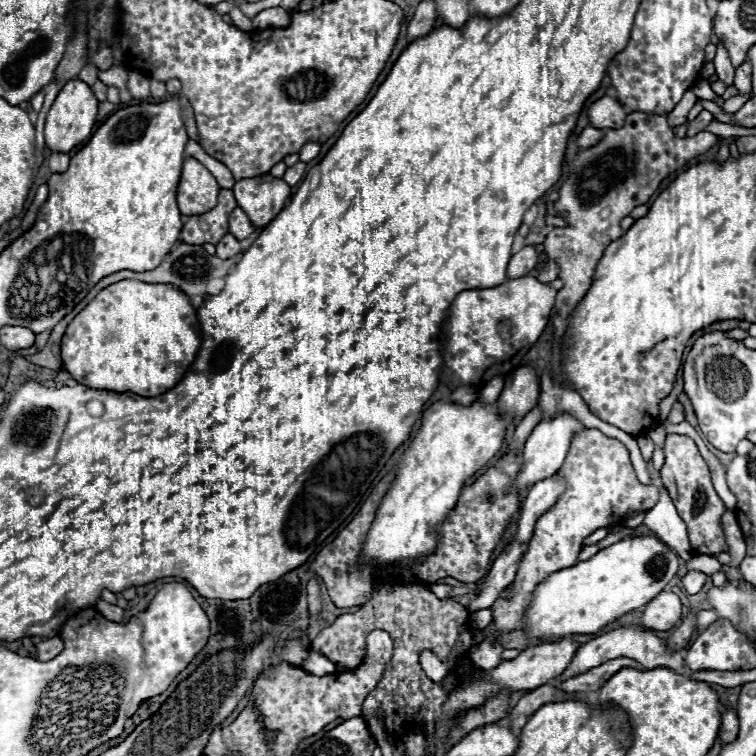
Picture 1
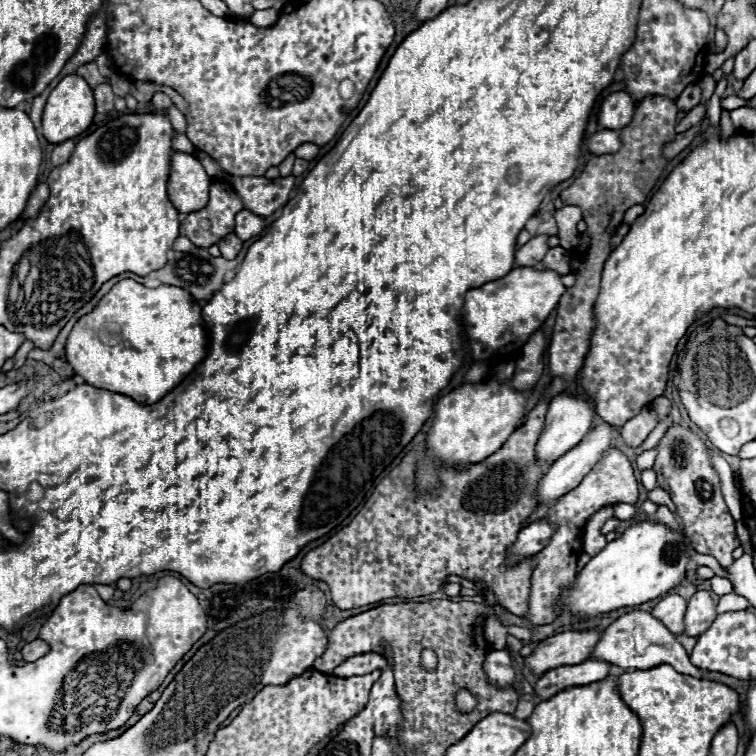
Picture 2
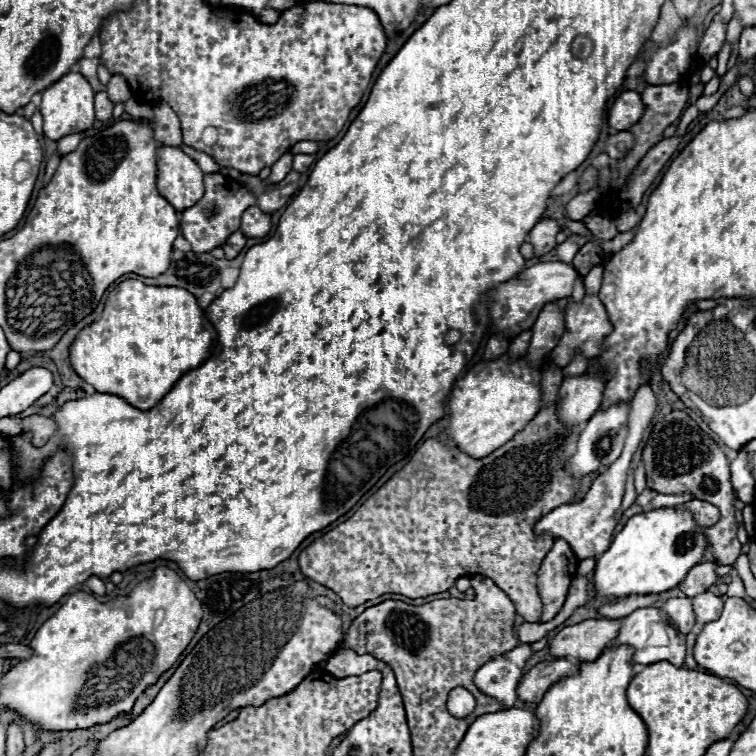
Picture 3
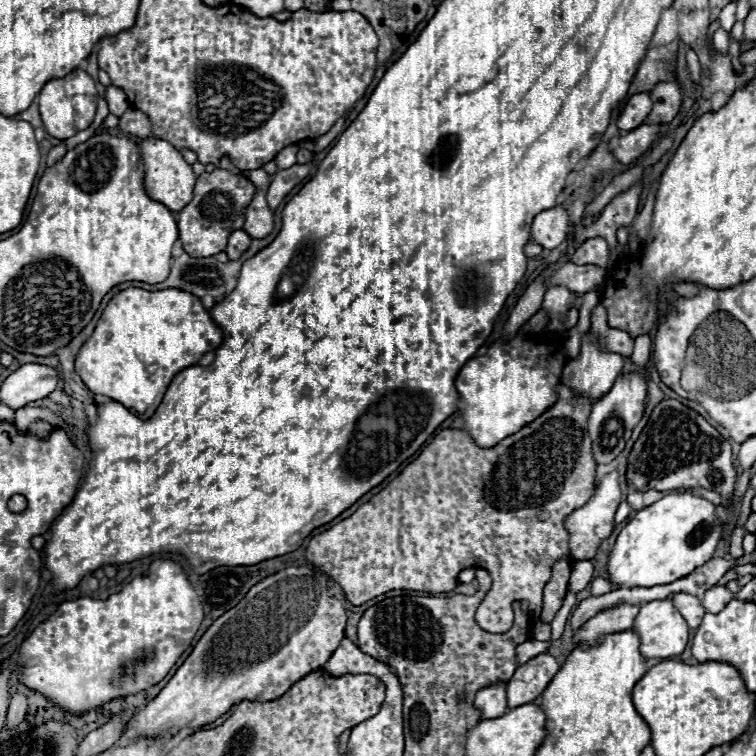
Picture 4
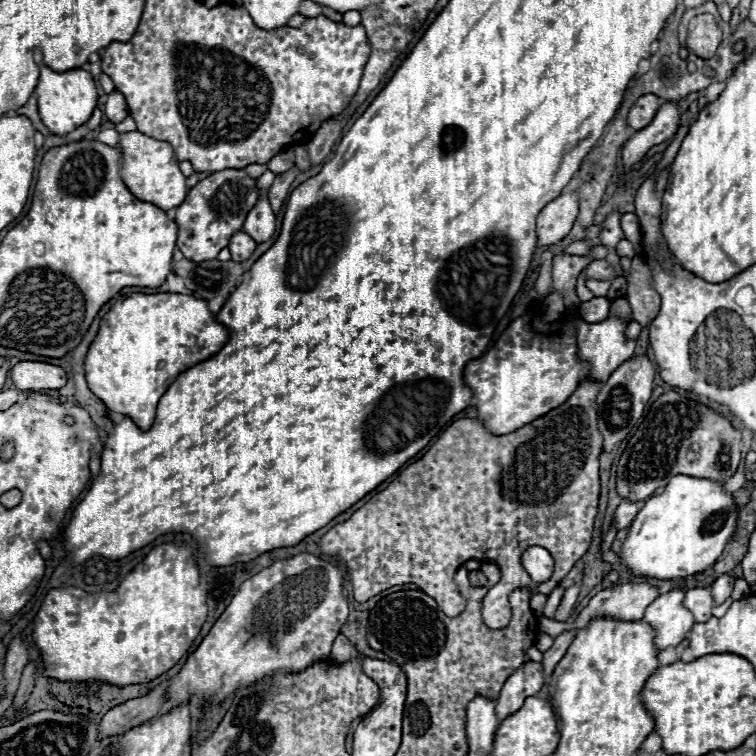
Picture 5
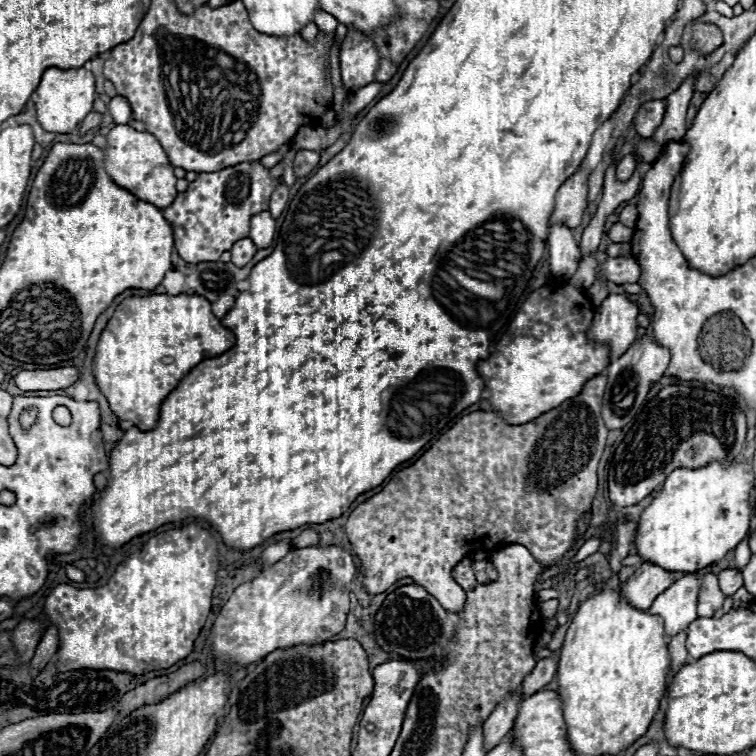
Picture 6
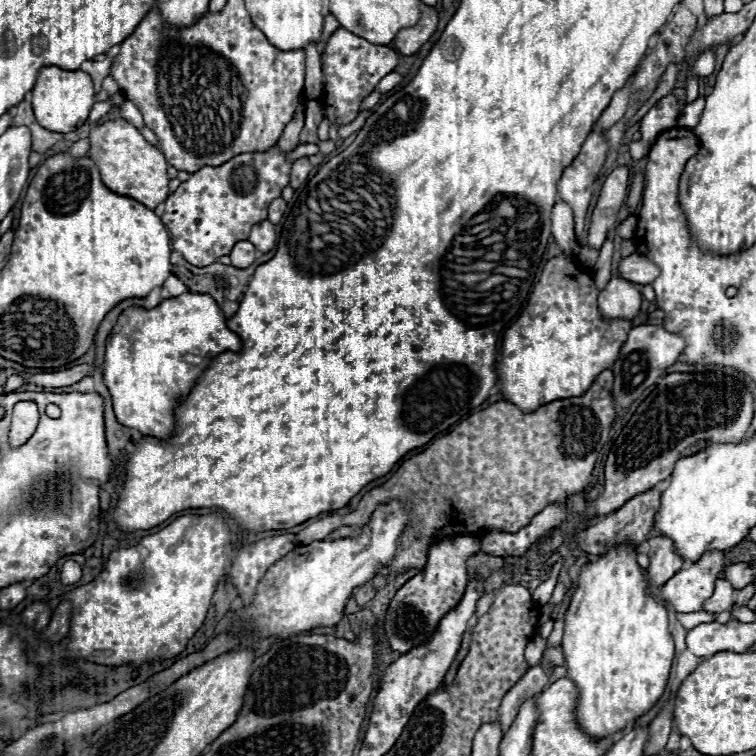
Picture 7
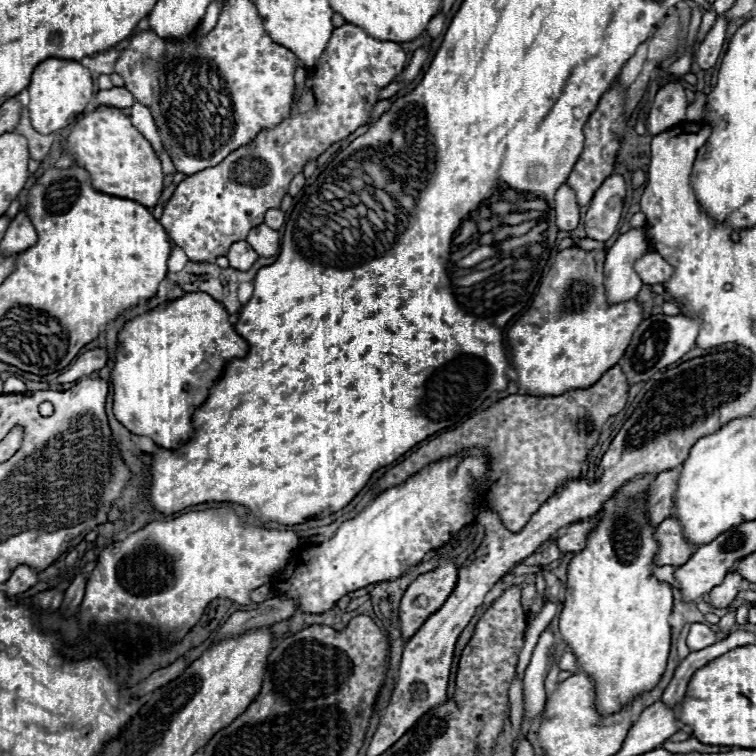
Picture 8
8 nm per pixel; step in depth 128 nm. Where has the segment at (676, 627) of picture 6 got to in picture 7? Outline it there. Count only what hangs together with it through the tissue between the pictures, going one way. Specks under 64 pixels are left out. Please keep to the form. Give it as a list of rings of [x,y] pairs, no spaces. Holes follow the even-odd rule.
[[[708,552],[704,554],[698,562],[682,568],[676,572],[660,590],[662,602],[668,606],[672,614],[688,614],[688,612],[698,612],[702,610],[702,604],[706,598],[712,596],[714,592],[714,582],[718,580],[718,574],[724,570],[724,556],[728,552]]]

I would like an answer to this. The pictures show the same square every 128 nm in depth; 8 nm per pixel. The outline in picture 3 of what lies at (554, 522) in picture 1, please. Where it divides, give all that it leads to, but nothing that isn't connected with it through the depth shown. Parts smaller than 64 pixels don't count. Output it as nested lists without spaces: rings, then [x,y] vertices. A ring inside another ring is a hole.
[[[690,500],[690,502],[684,502],[680,504],[680,508],[688,508],[688,512],[692,512],[696,516],[696,522],[706,528],[706,526],[712,526],[718,522],[720,518],[720,512],[716,506],[708,504],[708,502],[700,502],[700,500]],[[558,538],[538,572],[538,592],[542,600],[540,622],[552,620],[560,612],[578,564],[580,560],[574,558],[570,544]]]

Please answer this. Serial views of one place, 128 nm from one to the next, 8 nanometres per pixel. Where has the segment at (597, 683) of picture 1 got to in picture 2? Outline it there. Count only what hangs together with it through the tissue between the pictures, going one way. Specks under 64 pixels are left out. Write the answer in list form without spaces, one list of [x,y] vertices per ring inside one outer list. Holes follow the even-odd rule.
[[[592,660],[574,664],[574,666],[560,666],[560,668],[554,668],[540,676],[534,692],[542,700],[548,700],[566,688],[588,686],[588,684],[604,680],[610,674],[610,668],[612,668],[612,664],[608,664],[608,662],[592,662]]]

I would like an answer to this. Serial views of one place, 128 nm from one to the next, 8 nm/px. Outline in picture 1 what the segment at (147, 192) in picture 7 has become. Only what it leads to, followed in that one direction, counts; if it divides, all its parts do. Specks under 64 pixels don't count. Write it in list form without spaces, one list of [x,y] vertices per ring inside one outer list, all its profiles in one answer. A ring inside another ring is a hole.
[[[186,158],[178,186],[178,206],[184,216],[200,216],[216,206],[220,186],[196,158]]]

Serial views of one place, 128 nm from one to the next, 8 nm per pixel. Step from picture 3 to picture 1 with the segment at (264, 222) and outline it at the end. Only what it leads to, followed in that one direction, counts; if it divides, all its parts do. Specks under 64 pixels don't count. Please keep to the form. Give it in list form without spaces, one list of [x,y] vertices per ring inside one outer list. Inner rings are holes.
[[[234,208],[230,218],[228,218],[228,224],[230,224],[230,232],[232,236],[236,236],[238,240],[244,240],[248,238],[256,228],[252,226],[252,222],[248,220],[248,216],[240,210],[240,208]]]

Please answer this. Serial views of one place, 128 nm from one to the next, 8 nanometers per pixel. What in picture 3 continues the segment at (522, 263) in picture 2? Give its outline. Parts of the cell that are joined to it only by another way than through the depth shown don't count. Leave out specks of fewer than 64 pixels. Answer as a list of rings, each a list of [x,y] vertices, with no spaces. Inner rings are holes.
[[[556,220],[538,222],[528,234],[528,242],[534,248],[534,256],[544,256],[544,254],[552,252],[556,246],[556,234],[558,232],[560,232],[560,226]]]

